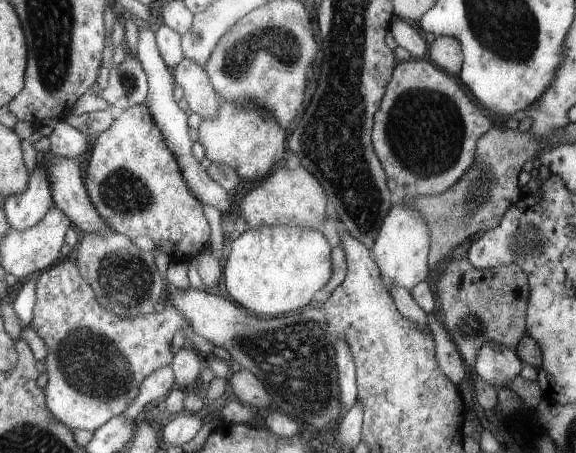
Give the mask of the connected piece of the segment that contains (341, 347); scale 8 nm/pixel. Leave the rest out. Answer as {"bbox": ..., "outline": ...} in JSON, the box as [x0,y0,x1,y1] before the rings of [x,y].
{"bbox":[334,337,356,413],"outline":[[[339,337],[334,338],[336,350],[336,367],[338,370],[339,400],[343,413],[356,403],[356,368],[346,342]]]}

